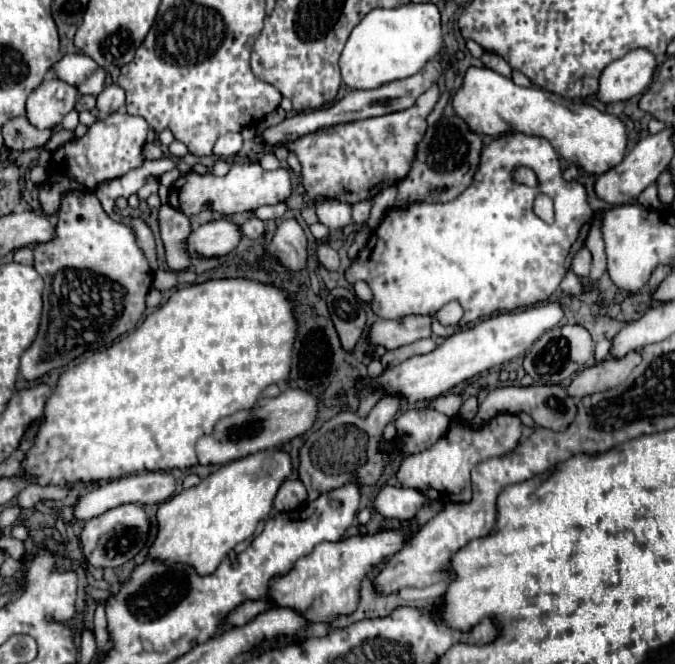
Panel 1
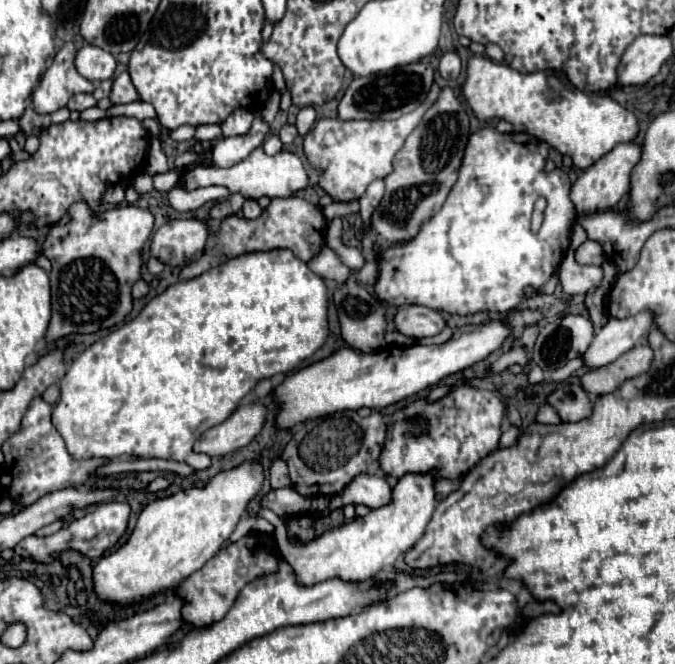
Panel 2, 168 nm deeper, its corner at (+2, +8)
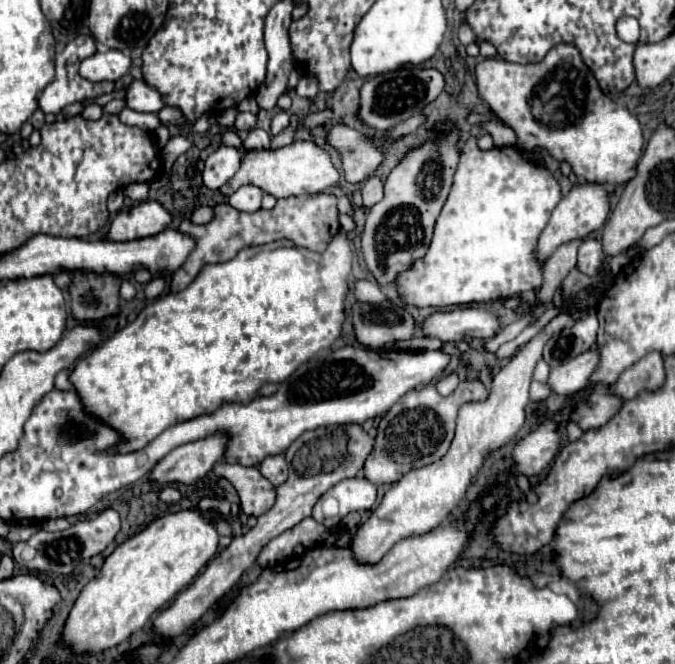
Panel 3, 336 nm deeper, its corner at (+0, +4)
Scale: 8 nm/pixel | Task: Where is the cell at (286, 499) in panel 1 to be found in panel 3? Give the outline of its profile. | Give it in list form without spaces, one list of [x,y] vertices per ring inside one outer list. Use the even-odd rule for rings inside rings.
[[[277,454],[277,456],[265,458],[265,460],[259,464],[259,472],[261,472],[273,486],[279,486],[279,484],[285,482],[285,478],[287,478],[287,462],[285,462],[285,456],[283,456],[283,454]]]

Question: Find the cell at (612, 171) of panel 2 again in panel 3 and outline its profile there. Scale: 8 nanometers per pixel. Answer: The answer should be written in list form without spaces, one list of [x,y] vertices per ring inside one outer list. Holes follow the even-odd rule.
[[[589,182],[575,184],[569,190],[569,194],[565,198],[561,198],[561,202],[557,204],[557,208],[551,214],[547,228],[541,232],[537,248],[535,248],[535,258],[539,262],[545,262],[561,244],[567,244],[577,238],[585,238],[587,234],[591,234],[593,230],[597,230],[605,224],[607,214],[609,214],[609,192],[605,190],[605,186],[589,184]]]

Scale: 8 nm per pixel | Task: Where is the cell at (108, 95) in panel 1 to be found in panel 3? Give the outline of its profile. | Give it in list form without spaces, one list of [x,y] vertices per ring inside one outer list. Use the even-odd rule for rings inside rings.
[[[135,80],[127,88],[125,100],[127,100],[127,106],[131,110],[137,110],[137,112],[159,112],[165,106],[157,88],[145,84],[143,80]]]

